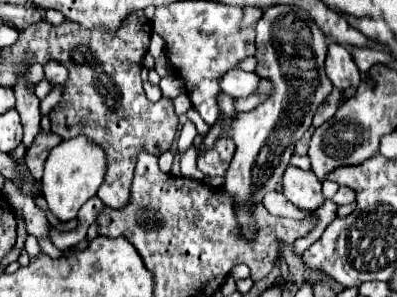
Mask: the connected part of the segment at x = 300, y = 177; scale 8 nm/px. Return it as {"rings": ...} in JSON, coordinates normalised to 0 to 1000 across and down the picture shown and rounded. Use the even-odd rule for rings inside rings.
{"rings":[[[730,556],[715,582],[710,623],[720,670],[761,710],[796,710],[816,684],[811,609],[801,609],[801,596],[791,596],[786,576],[761,576]]]}

